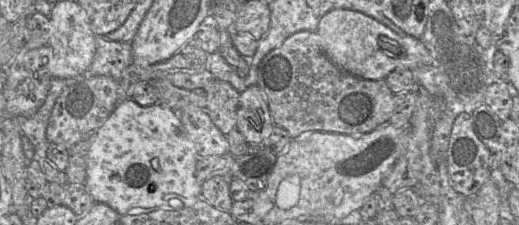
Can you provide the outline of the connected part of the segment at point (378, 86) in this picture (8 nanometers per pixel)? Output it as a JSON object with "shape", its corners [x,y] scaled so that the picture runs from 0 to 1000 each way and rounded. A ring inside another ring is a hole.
{"shape":[[[609,138],[570,142],[518,231],[499,284],[497,378],[509,413],[528,551],[549,573],[563,618],[592,582],[703,596],[748,547],[759,484],[759,413],[744,356],[697,351],[653,302],[626,236]]]}

